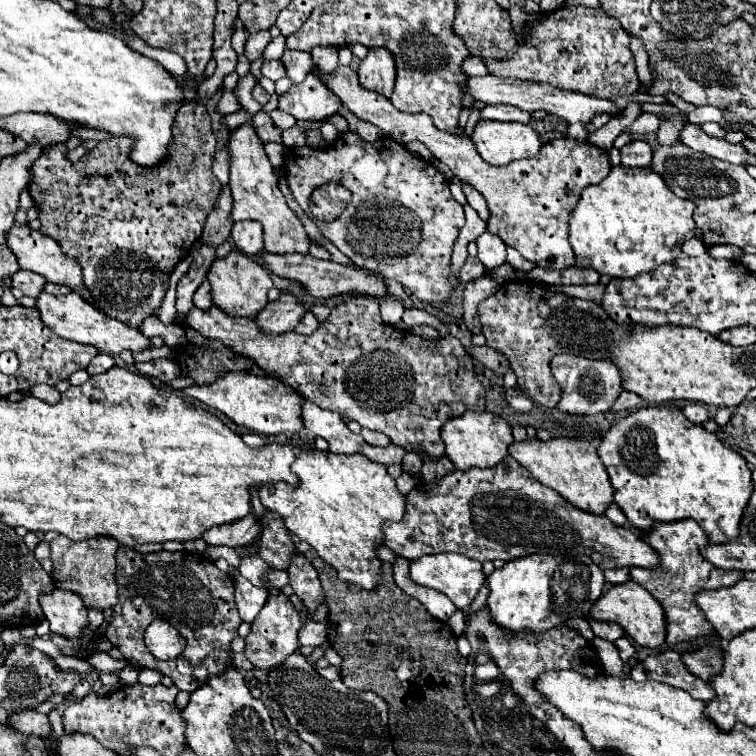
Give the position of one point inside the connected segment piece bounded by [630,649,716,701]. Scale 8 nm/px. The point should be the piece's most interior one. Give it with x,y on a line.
666,667

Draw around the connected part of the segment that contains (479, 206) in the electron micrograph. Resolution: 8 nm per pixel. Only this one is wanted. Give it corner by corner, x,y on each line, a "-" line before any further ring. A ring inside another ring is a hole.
462,183
462,191
464,191
466,199
468,199
468,205
478,211
480,219
482,219
482,221
488,221
490,211
488,211
488,207
486,207
486,199
484,199
472,185
468,185
468,183

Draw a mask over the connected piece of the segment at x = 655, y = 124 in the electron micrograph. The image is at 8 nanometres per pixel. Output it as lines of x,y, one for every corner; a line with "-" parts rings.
643,113
641,114
625,132
630,133
656,133
660,126
660,119
654,114

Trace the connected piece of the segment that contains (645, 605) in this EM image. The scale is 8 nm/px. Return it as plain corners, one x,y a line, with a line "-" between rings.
628,581
622,585
612,585
590,609
590,615
598,621
612,621
618,623
624,633
638,643
640,647
648,647
648,649
658,649
664,645
666,641
666,615
662,605
638,583

